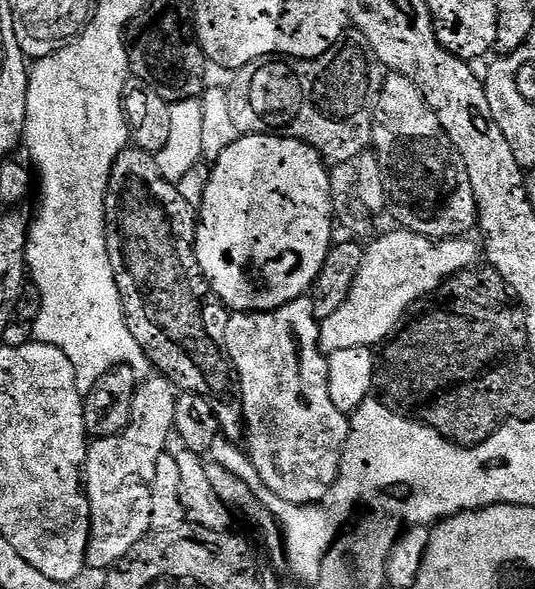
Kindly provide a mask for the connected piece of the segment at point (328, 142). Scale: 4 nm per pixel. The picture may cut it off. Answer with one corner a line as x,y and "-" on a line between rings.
348,31
345,32
339,41
335,41
327,51
317,57
281,57
279,55
259,57
250,63
246,63
246,67
235,70
235,72
231,74
232,82
226,85
228,102
230,103
230,115
234,119
234,127
236,128
237,134
271,133
281,137
292,137
296,141
305,141
310,147
317,149
325,162
331,163
332,165
337,165
343,161
355,161
361,153
365,152
365,150
371,146
372,128
376,122
376,104
378,103
378,95
384,86
385,76
385,67
378,59
374,47
370,47
366,35
355,31

